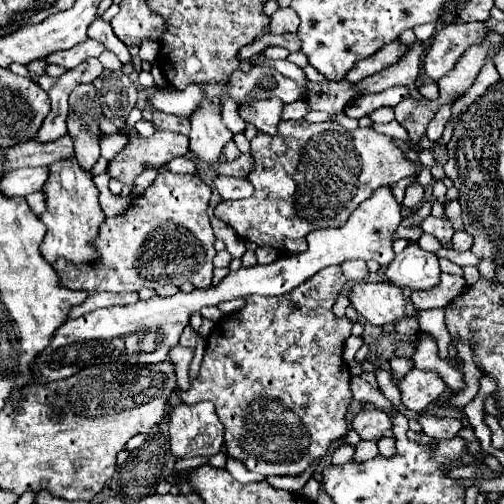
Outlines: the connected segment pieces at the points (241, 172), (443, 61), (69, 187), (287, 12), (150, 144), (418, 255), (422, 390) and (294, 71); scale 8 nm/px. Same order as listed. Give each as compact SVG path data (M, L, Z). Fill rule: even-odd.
M242 153L234 161L224 161L216 165L216 171L220 175L230 175L230 177L246 177L254 169L254 157L250 153Z
M450 23L436 33L432 39L432 47L424 59L426 75L432 81L444 77L450 69L454 69L456 61L474 45L486 41L488 33L492 33L486 23Z
M76 159L58 161L50 165L50 181L44 185L46 193L46 211L40 221L48 227L48 233L40 245L40 253L48 265L54 265L56 259L66 259L74 265L94 265L100 259L100 253L94 249L100 225L106 215L98 203L98 189L92 181L92 175L82 173L82 167Z
M284 7L278 9L272 15L272 23L270 23L270 33L294 33L300 25L300 19L296 15L296 11L292 7Z
M156 131L150 139L136 137L130 141L126 151L108 163L110 177L116 177L124 183L132 183L144 167L166 165L170 159L188 153L188 137L172 131Z
M410 245L406 247L400 255L396 255L396 259L388 265L386 269L386 277L400 287L408 287L410 291L432 291L438 283L440 283L440 265L438 265L438 257L416 247Z
M412 367L404 379L398 383L398 389L402 391L402 403L410 411L422 411L428 407L434 399L438 399L440 393L444 393L446 383L436 371L420 371Z
M258 57L254 63L260 63L260 65L270 65L270 67L274 67L276 71L280 71L282 75L286 75L286 77L290 77L292 81L296 81L300 87L304 87L306 85L306 73L298 67L298 65L294 65L294 63L290 63L290 61L270 61L268 57Z

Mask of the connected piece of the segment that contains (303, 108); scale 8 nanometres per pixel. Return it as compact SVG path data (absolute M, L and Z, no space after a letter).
M294 101L294 103L284 105L282 119L304 119L308 111L310 111L308 101Z

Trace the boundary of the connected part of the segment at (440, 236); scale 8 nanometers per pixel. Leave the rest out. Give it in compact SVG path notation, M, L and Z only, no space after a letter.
M430 215L422 222L421 229L424 233L431 234L438 240L444 241L444 247L451 247L450 243L454 230L447 218L436 218Z

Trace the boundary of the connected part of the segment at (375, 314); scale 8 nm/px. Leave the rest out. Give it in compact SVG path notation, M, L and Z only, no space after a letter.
M358 283L350 293L350 303L352 307L368 321L370 325L386 325L386 323L398 323L406 317L406 299L404 291L400 287L392 287L392 283Z

